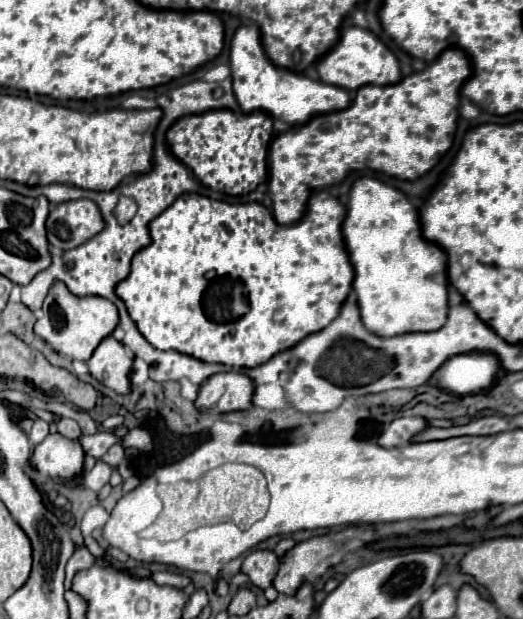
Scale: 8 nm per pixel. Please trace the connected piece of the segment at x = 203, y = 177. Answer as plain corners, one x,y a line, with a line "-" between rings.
229,109
183,117
167,133
173,155
187,165
203,185
227,195
247,195
267,181
267,153
271,139
273,121
267,113
237,113

